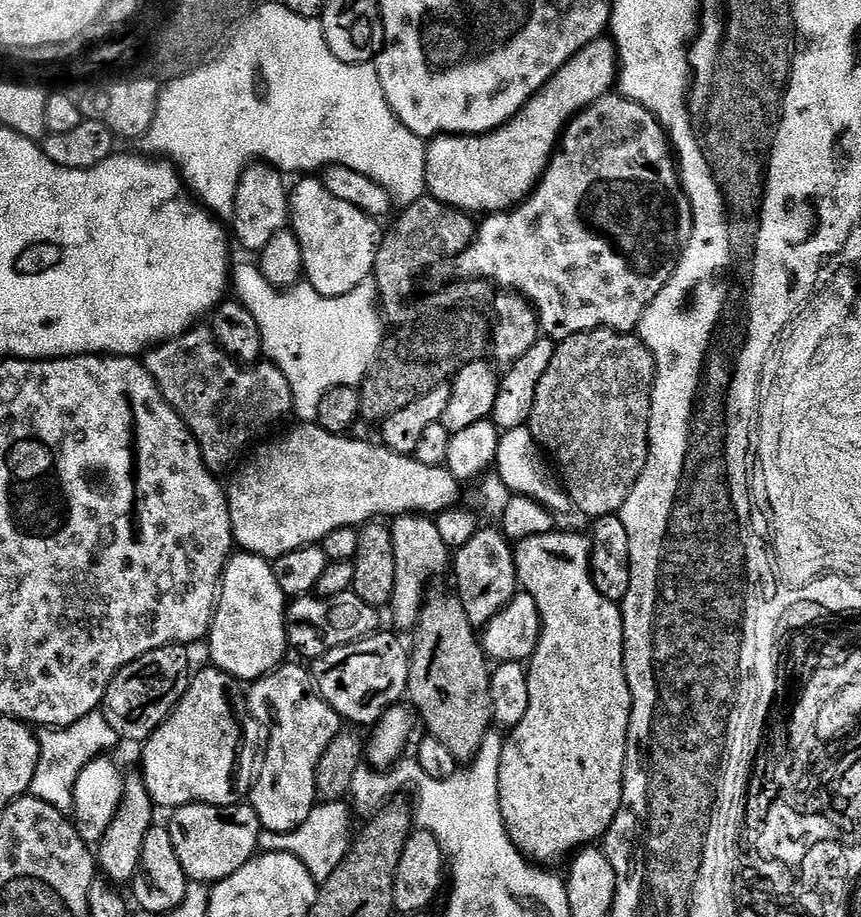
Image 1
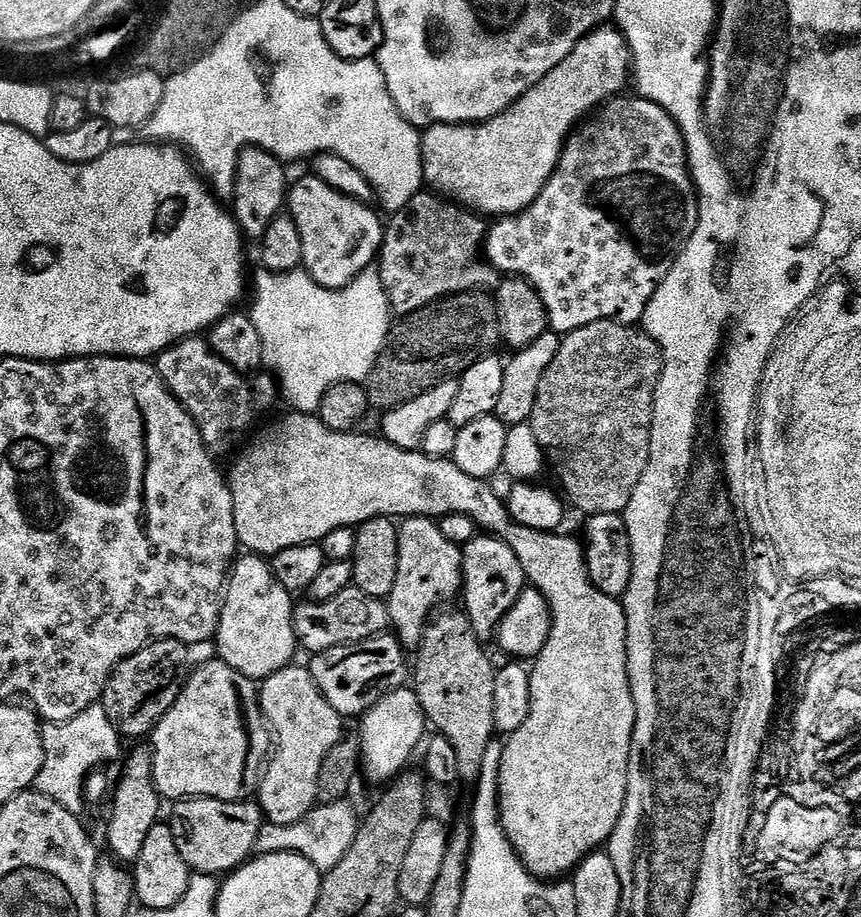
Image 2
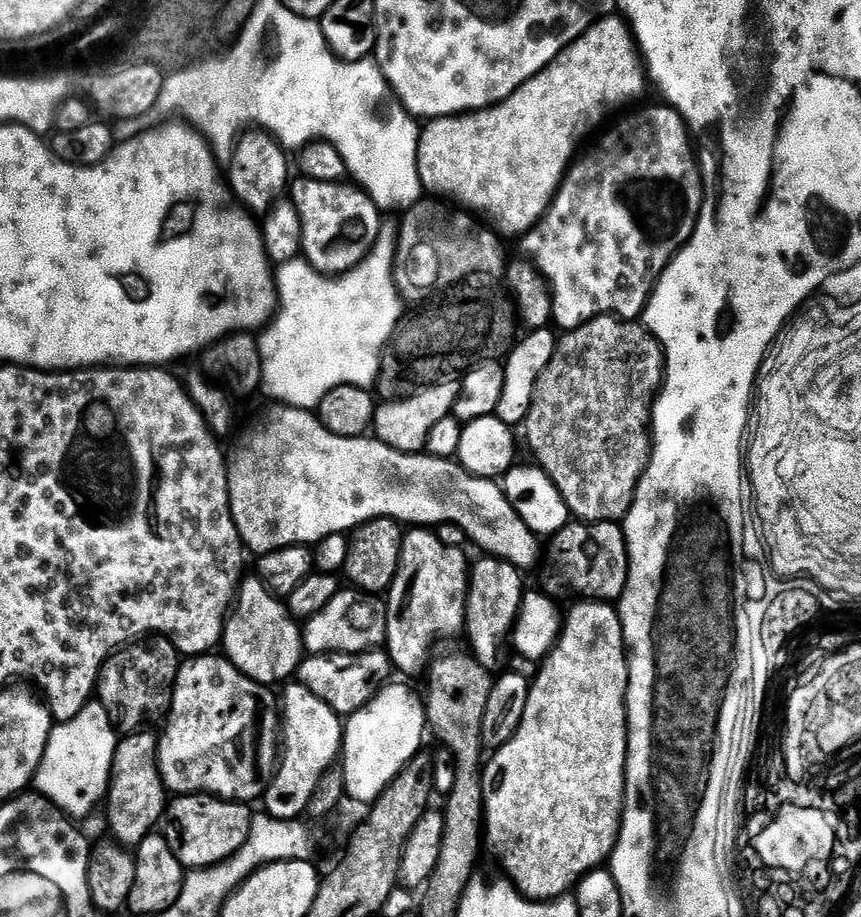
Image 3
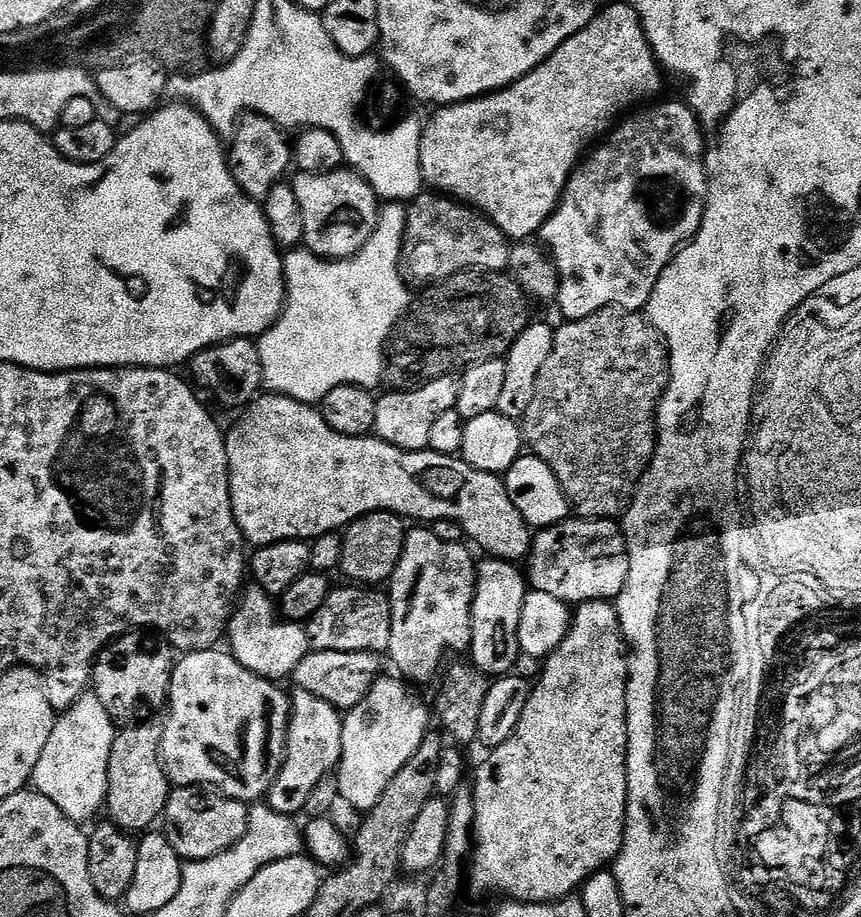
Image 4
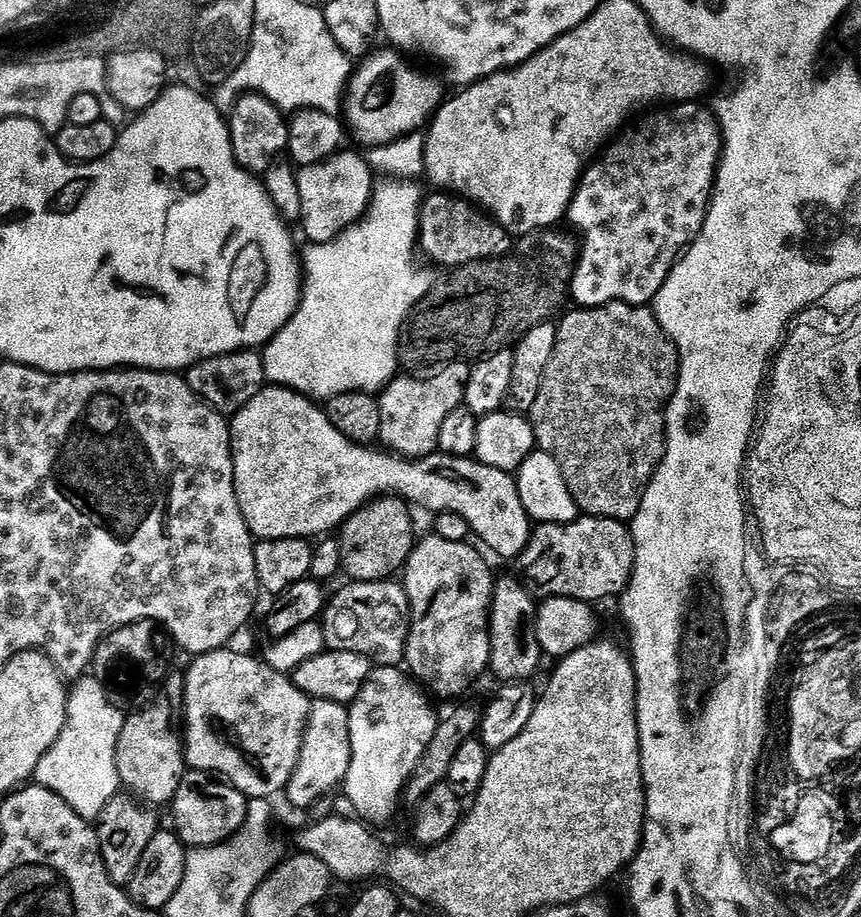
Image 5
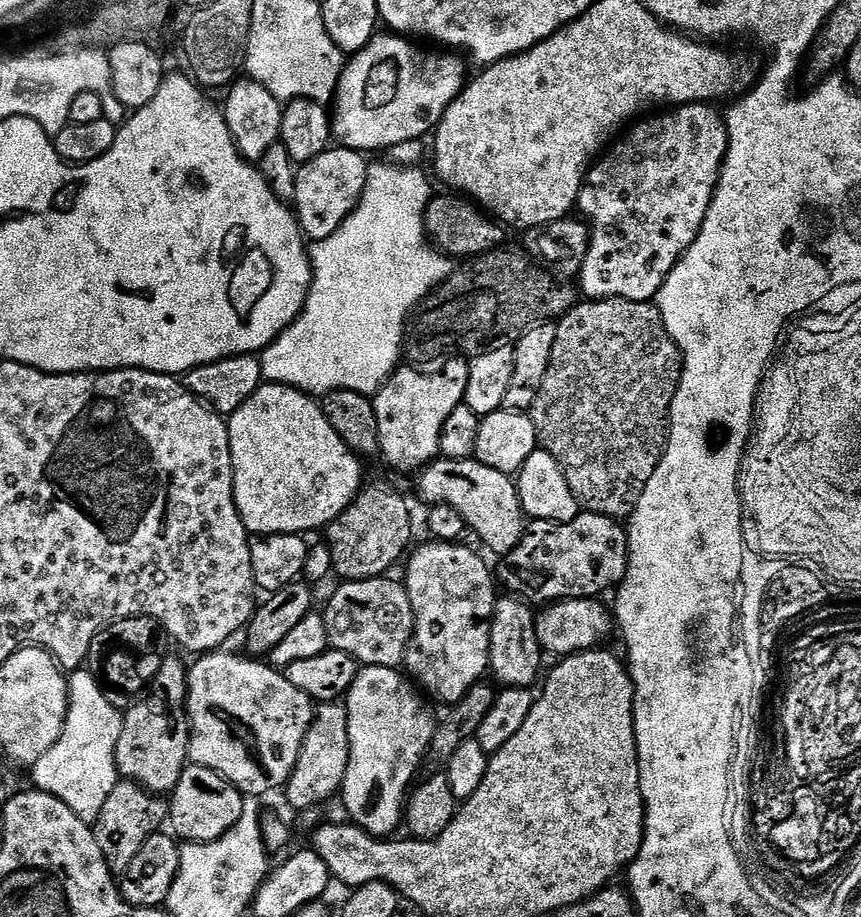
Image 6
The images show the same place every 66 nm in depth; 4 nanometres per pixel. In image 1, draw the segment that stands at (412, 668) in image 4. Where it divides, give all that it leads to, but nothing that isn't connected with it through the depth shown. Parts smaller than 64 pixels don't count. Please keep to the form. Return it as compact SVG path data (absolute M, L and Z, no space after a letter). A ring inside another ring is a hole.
M405 514L391 521L394 538L394 594L390 611L400 624L415 625L420 617L420 607L429 591L428 579L450 564L450 549L443 544L435 519L424 514Z

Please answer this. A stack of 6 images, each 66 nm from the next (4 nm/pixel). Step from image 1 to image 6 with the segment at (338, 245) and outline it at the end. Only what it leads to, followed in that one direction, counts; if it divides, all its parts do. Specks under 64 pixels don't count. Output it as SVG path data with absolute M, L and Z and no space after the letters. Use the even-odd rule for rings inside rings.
M329 146L318 158L299 165L296 169L296 198L294 212L300 221L300 230L309 241L325 240L334 234L346 222L346 218L356 208L356 203L362 198L366 178L368 177L369 161L365 153L358 152L347 146Z

